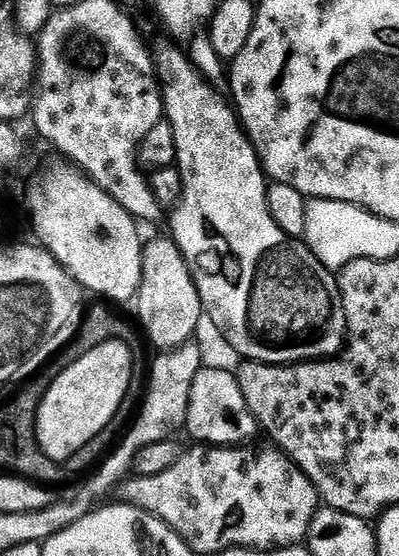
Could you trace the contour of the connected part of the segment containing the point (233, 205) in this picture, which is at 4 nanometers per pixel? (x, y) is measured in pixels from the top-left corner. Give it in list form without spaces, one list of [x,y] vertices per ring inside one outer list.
[[[164,47],[154,55],[156,65],[156,78],[160,81],[160,93],[164,96],[164,119],[174,131],[174,145],[176,146],[175,168],[180,173],[180,197],[171,212],[172,231],[170,237],[178,245],[182,257],[192,274],[194,285],[198,289],[200,304],[204,306],[204,315],[212,318],[212,323],[224,334],[224,339],[237,351],[244,361],[253,363],[278,363],[287,365],[289,363],[311,363],[321,359],[331,359],[339,356],[346,346],[348,338],[348,326],[346,325],[346,313],[342,305],[340,296],[340,285],[337,276],[328,268],[323,267],[314,257],[314,253],[303,242],[288,238],[278,225],[274,225],[274,217],[270,217],[268,206],[266,205],[266,193],[268,183],[264,168],[260,166],[260,158],[252,148],[252,143],[244,133],[244,128],[240,126],[238,117],[227,102],[223,103],[219,99],[219,92],[209,86],[204,78],[198,73],[198,69],[193,65],[191,59],[183,50],[176,47]]]

